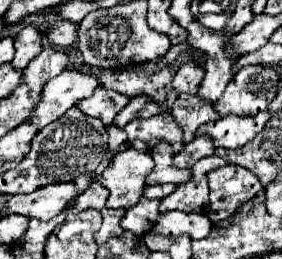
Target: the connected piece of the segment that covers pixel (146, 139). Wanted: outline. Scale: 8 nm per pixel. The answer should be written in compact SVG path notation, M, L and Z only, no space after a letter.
M156 114L152 118L132 120L126 124L124 132L128 134L130 148L140 150L140 152L150 152L160 140L168 142L174 154L178 154L184 146L180 126L176 126L170 114Z

